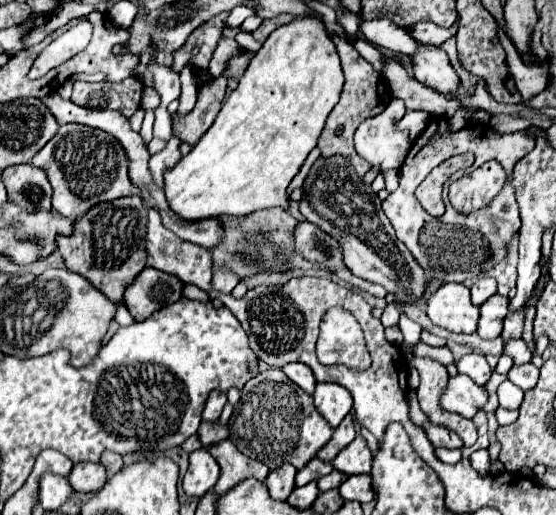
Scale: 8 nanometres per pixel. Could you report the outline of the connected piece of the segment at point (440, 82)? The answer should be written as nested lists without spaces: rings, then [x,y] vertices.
[[[422,45],[414,55],[414,77],[426,87],[450,97],[460,89],[460,77],[440,47]]]

